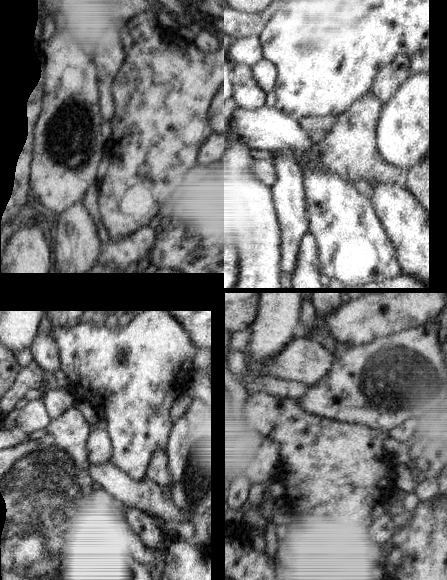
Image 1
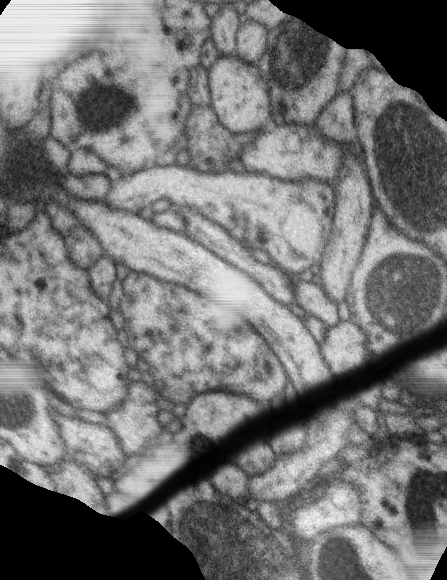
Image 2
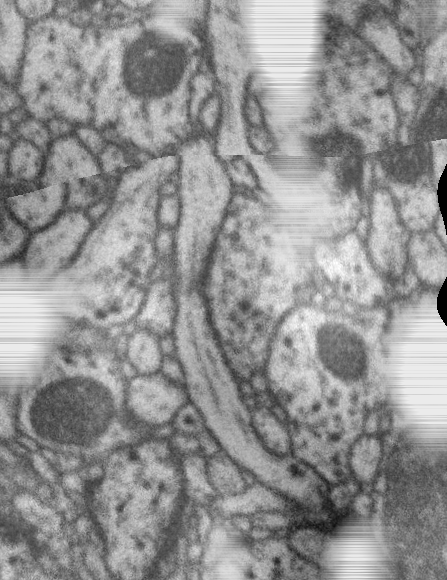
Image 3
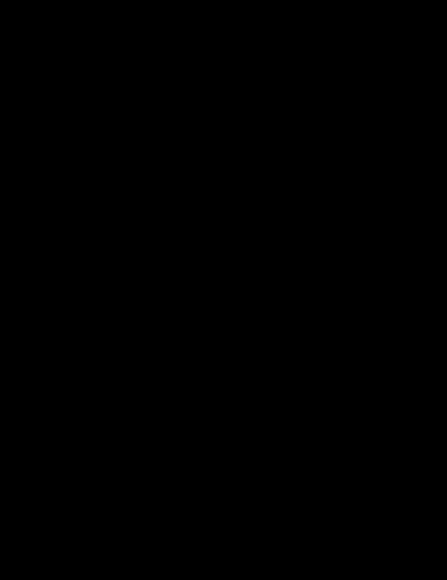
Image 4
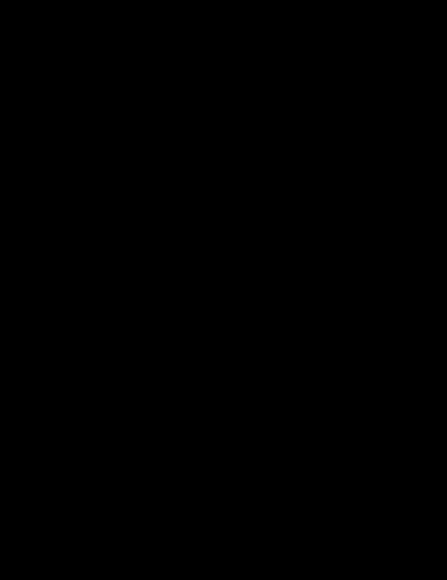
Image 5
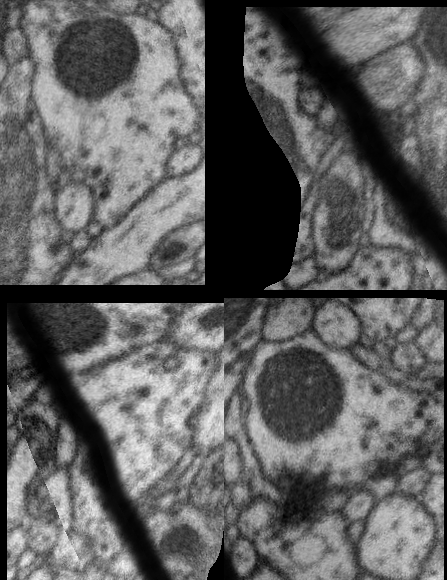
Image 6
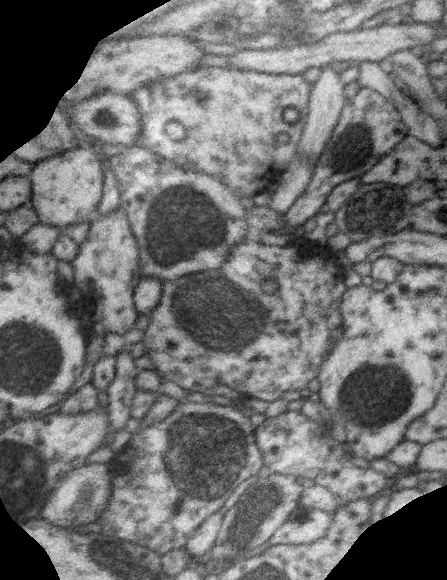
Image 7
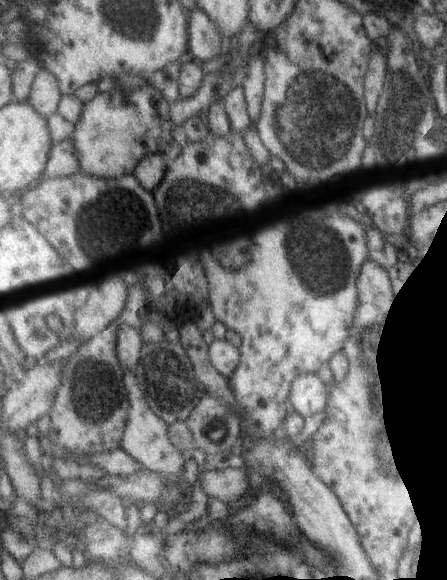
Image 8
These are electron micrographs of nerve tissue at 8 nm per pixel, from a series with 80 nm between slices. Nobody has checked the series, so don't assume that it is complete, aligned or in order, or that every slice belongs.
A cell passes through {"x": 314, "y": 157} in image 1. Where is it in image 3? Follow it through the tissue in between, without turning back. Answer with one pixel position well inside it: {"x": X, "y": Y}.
{"x": 85, "y": 186}

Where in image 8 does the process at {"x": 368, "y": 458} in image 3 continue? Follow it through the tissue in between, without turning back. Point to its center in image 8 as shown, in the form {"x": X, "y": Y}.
{"x": 309, "y": 394}

